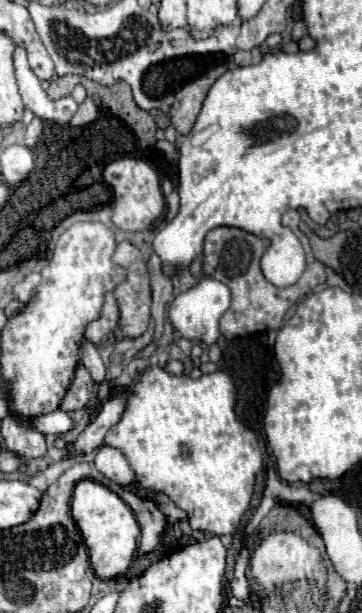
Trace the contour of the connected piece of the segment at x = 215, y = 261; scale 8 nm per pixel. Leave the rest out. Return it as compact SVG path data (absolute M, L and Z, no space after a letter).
M288 210L282 216L282 224L288 226L300 238L300 242L306 250L306 270L304 270L302 278L290 288L276 288L268 280L262 280L260 258L262 258L262 252L268 248L268 240L256 238L254 234L240 230L240 228L232 228L232 226L218 226L218 228L214 228L206 234L202 276L216 276L216 280L224 282L232 292L232 304L224 312L224 316L220 318L220 334L226 340L232 340L232 338L238 338L238 336L248 336L248 334L254 334L254 332L280 328L282 318L292 308L292 304L296 304L300 298L304 298L306 292L324 284L324 280L326 280L324 266L312 256L310 244L306 242L306 234L300 232L298 222L300 222L300 216L298 216L296 210Z

